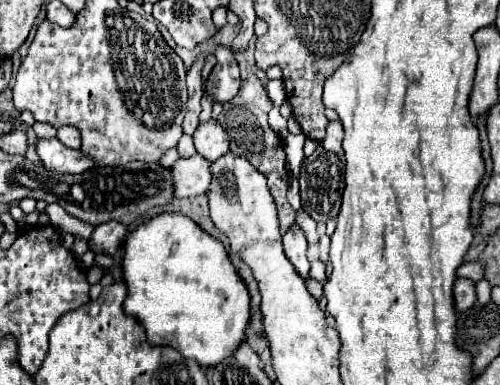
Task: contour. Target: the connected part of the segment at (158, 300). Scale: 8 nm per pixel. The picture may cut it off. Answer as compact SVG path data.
M165 212L131 232L125 240L123 276L127 284L123 310L125 314L141 320L147 342L155 346L171 346L185 358L197 360L203 368L217 366L217 362L223 362L223 358L231 358L231 354L235 354L239 348L239 342L243 342L251 318L251 296L247 286L237 276L225 246L191 222L191 218Z

